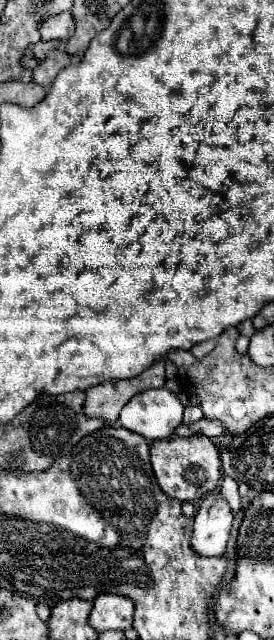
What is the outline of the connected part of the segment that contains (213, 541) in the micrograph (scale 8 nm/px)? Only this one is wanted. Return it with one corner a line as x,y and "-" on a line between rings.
209,493
195,515
193,525
193,549
205,557
217,557
225,553
225,545
231,531
231,507
221,493

